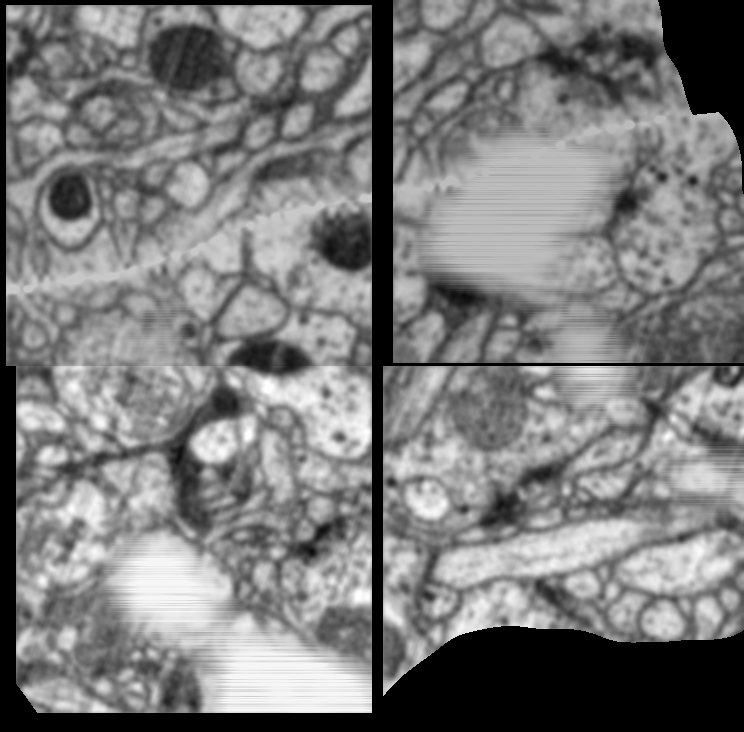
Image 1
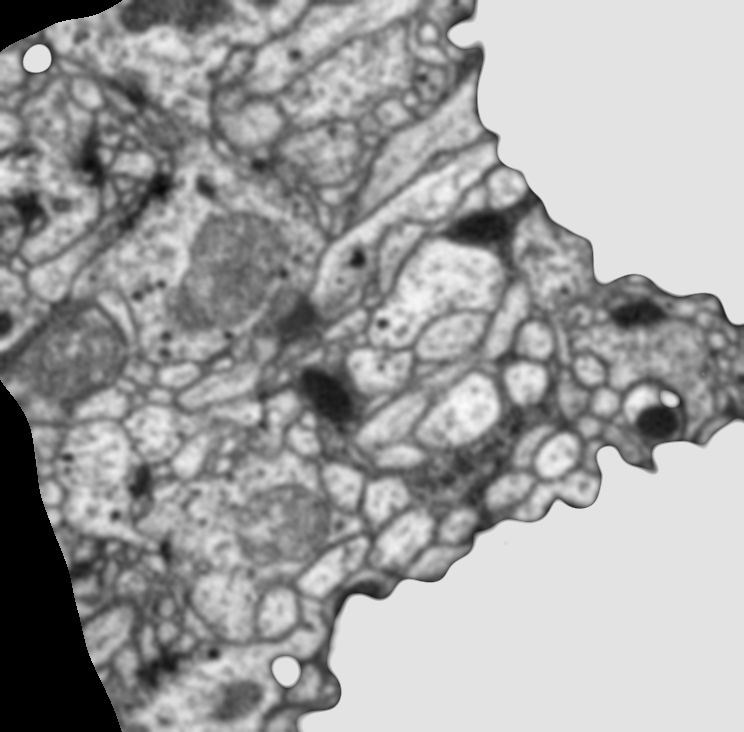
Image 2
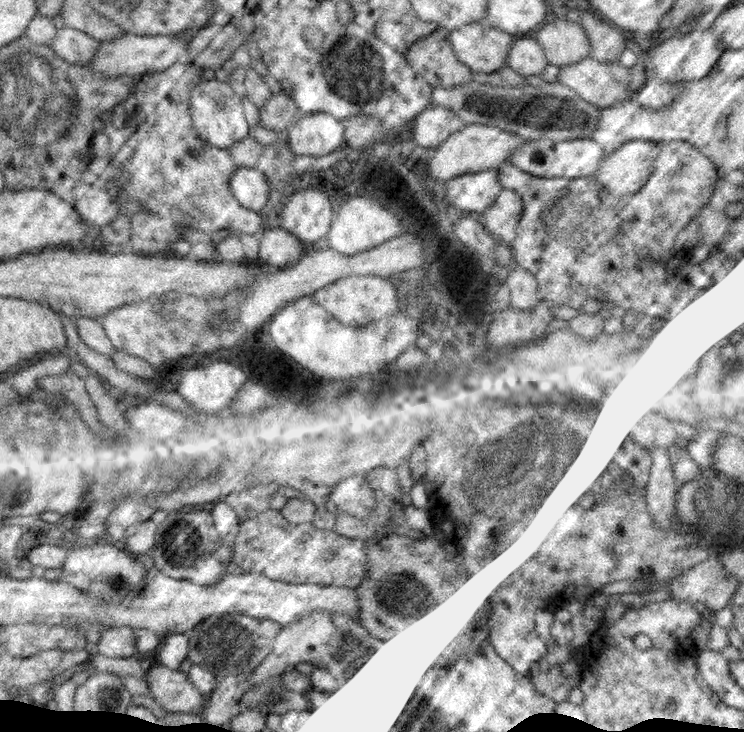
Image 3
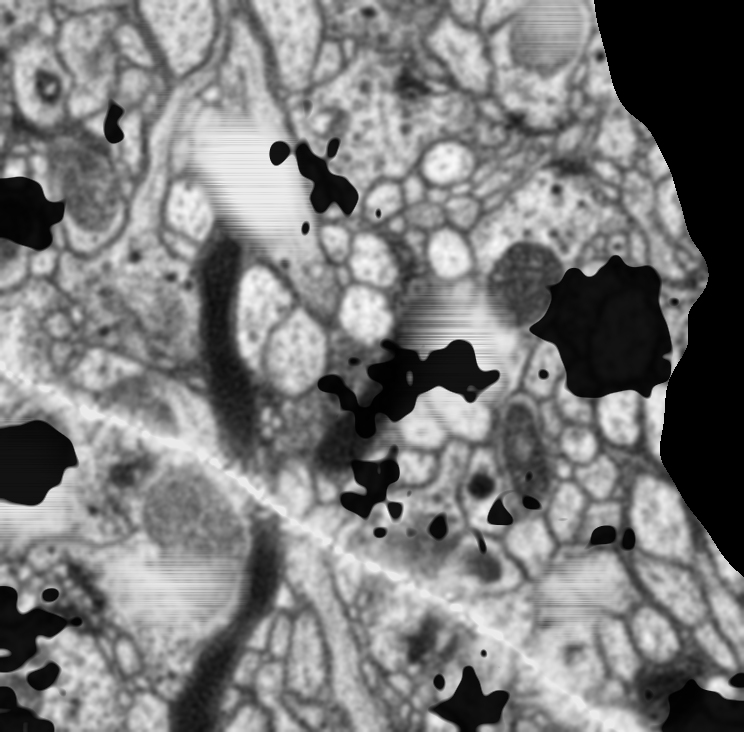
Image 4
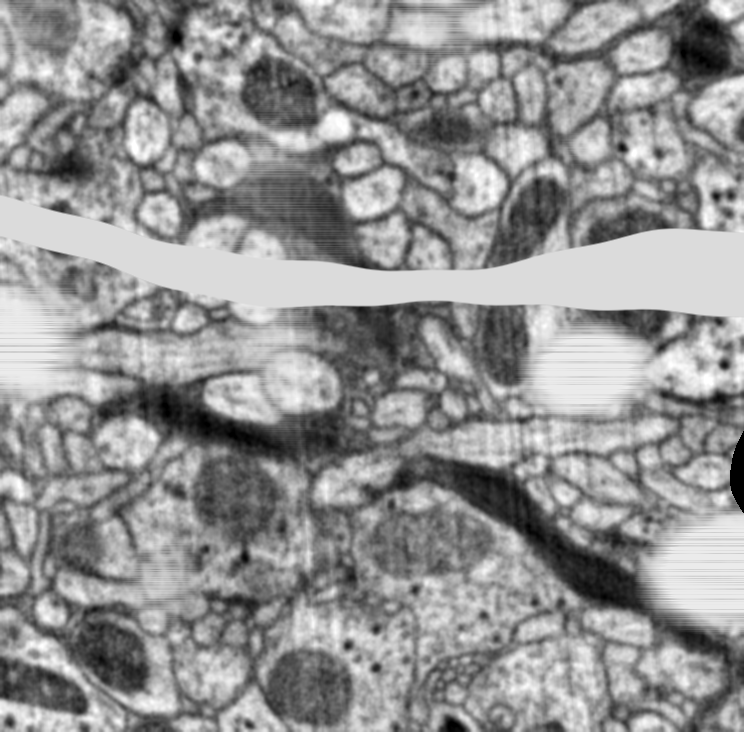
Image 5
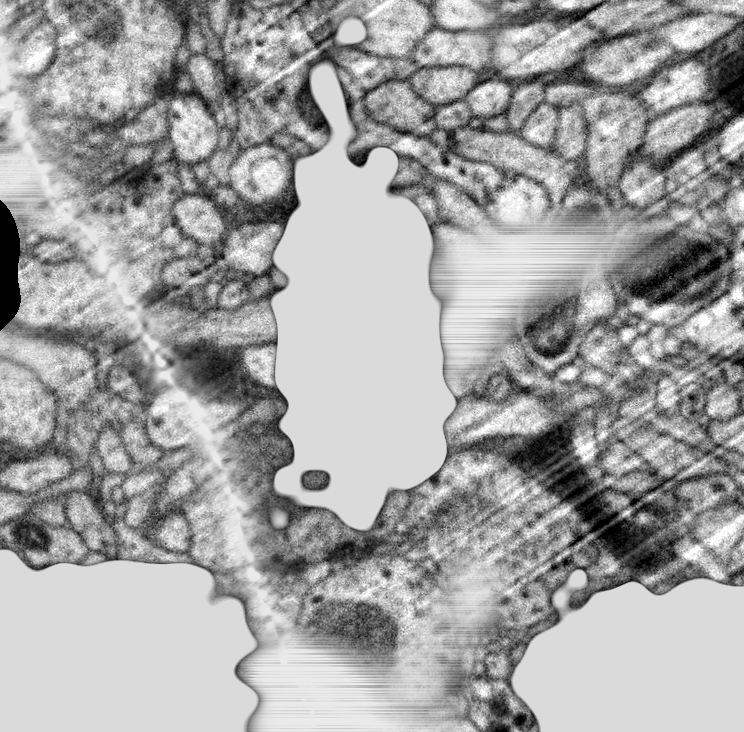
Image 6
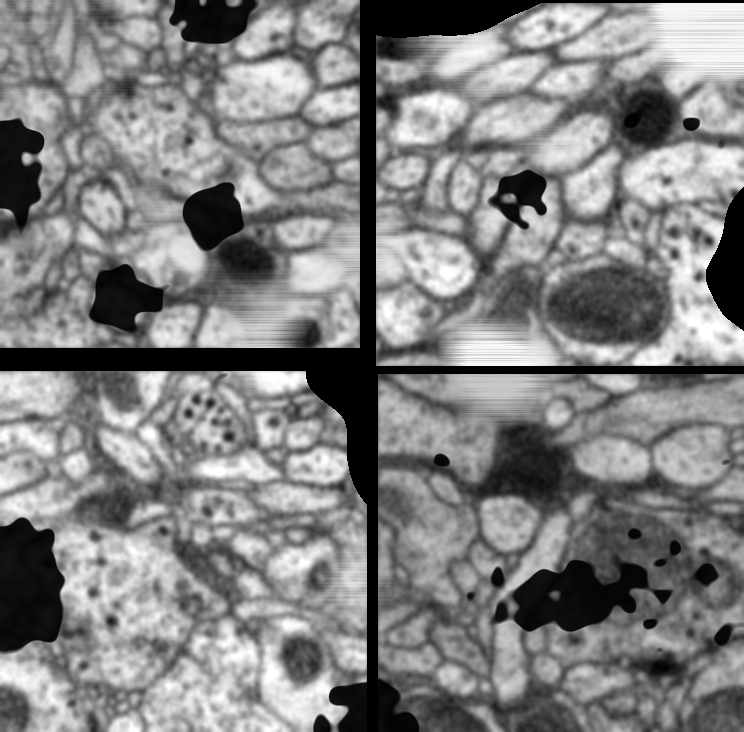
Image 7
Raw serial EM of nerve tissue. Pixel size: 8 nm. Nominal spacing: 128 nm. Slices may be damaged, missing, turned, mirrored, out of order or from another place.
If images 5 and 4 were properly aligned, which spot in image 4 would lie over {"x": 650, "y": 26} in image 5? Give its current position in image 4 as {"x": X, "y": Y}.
{"x": 674, "y": 625}

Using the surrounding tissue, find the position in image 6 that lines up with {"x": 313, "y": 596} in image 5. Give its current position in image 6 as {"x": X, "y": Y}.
{"x": 355, "y": 555}

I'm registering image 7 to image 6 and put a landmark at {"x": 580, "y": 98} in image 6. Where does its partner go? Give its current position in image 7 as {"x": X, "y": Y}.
{"x": 503, "y": 154}

